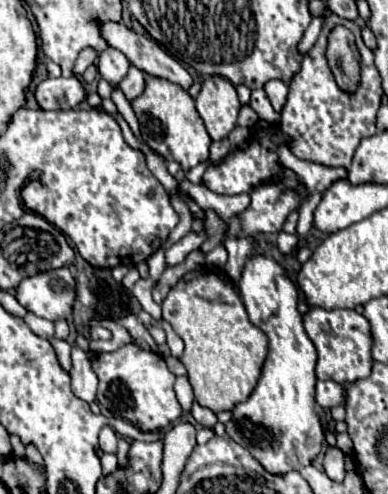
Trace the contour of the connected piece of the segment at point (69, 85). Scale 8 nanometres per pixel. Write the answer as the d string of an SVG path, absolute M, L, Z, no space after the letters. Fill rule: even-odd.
M46 78L36 88L36 100L44 110L68 110L76 108L86 98L80 78Z

